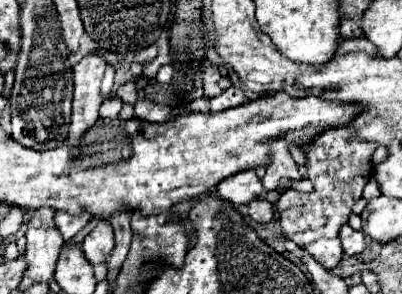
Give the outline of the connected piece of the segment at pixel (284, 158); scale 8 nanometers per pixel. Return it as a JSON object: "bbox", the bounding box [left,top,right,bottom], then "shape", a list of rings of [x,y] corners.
{"bbox":[263,141,301,189],"shape":[[[269,141],[269,157],[273,157],[273,161],[267,165],[267,173],[263,177],[265,189],[277,189],[281,177],[289,177],[293,181],[301,179],[297,163],[291,159],[285,141]]]}

